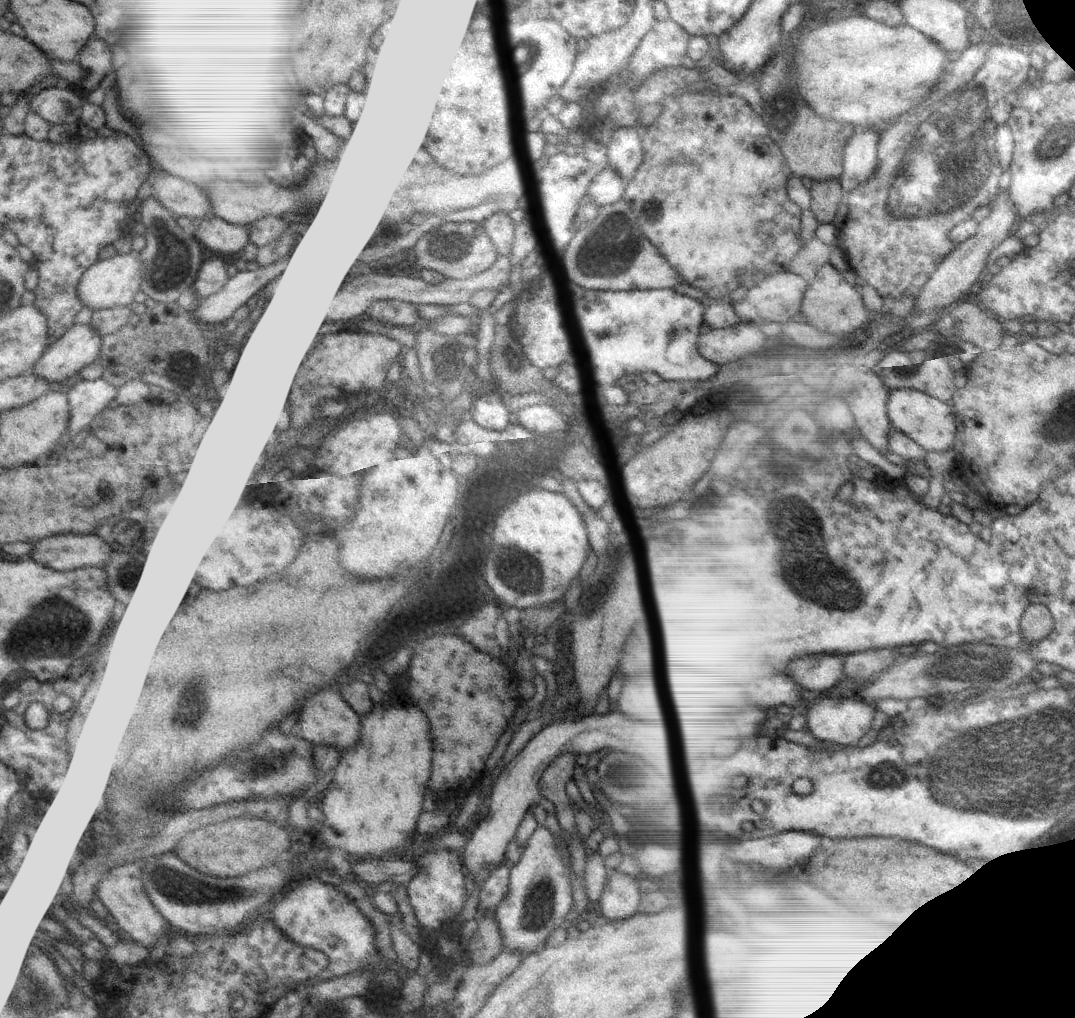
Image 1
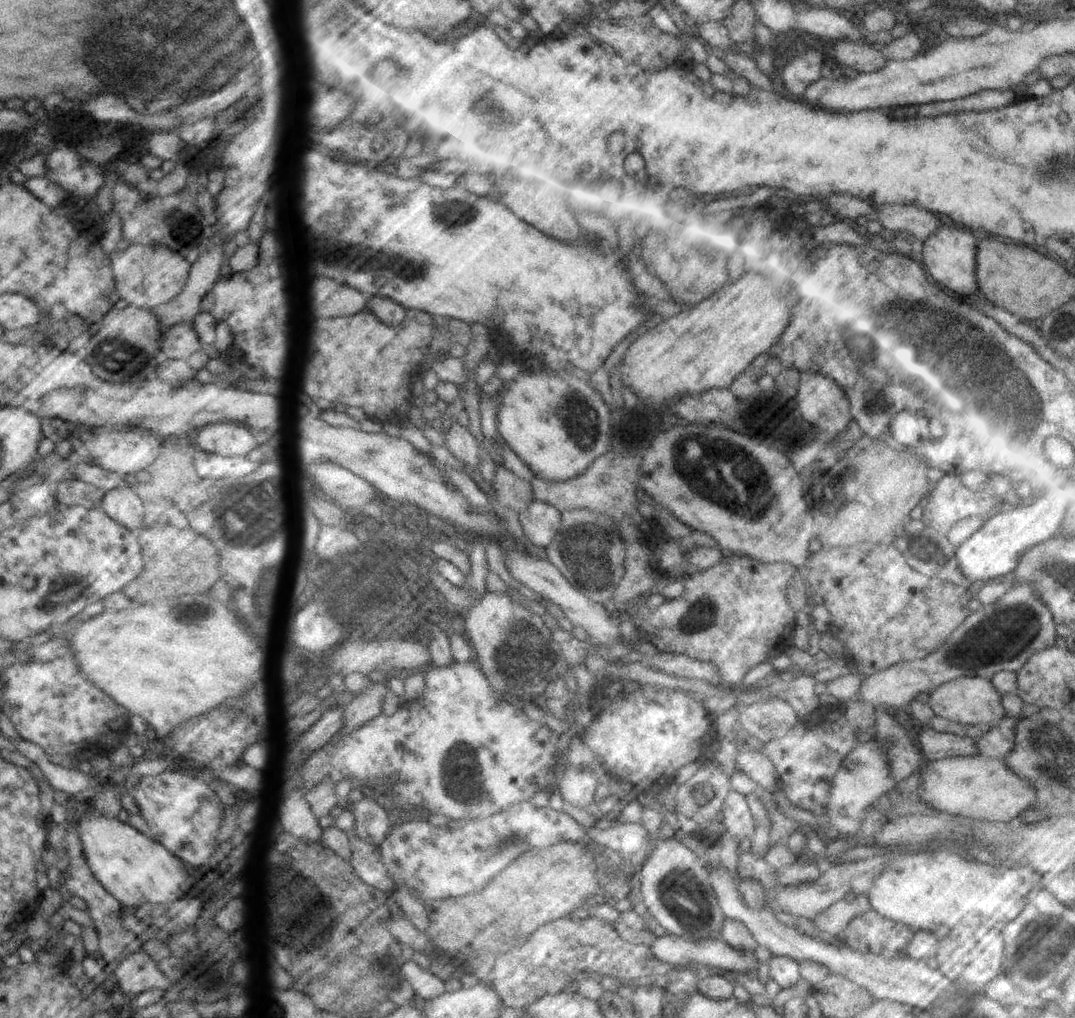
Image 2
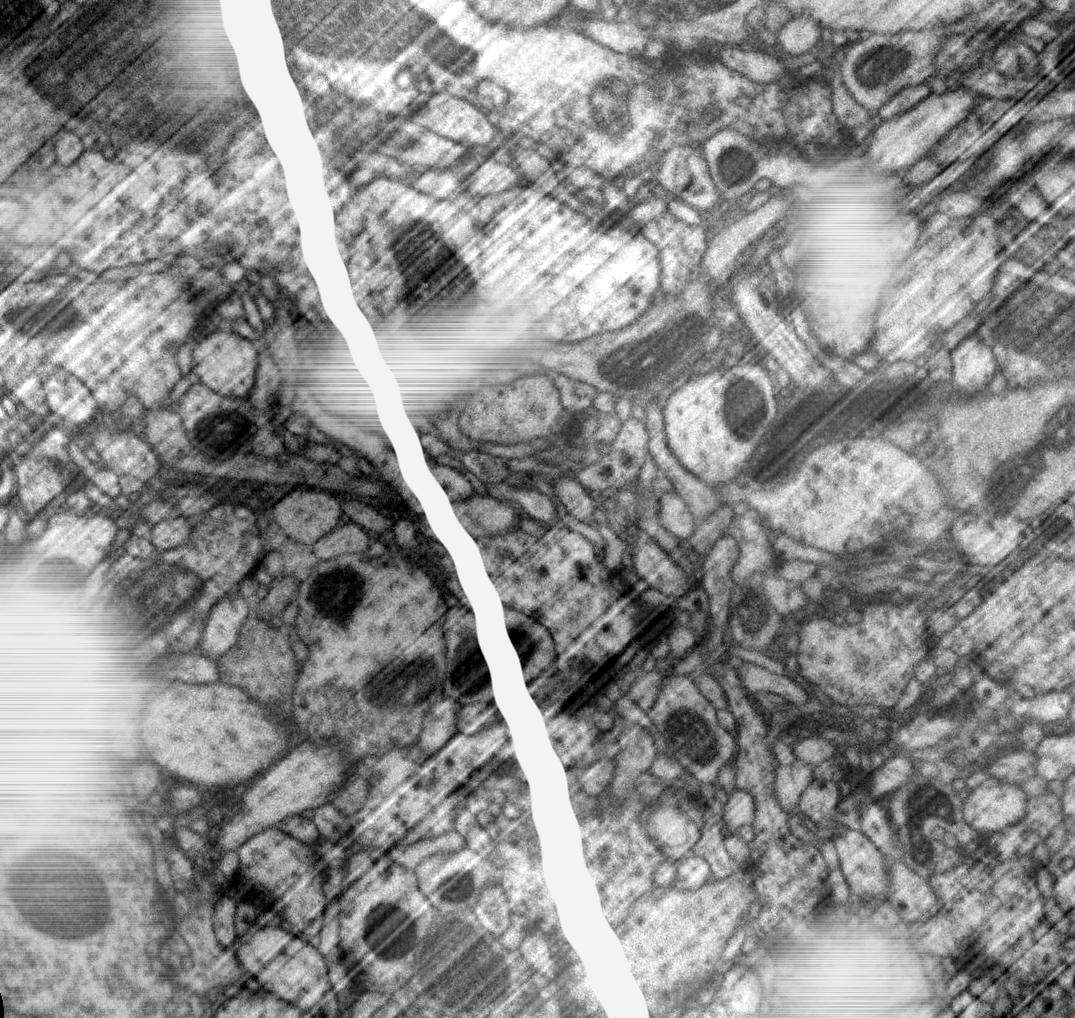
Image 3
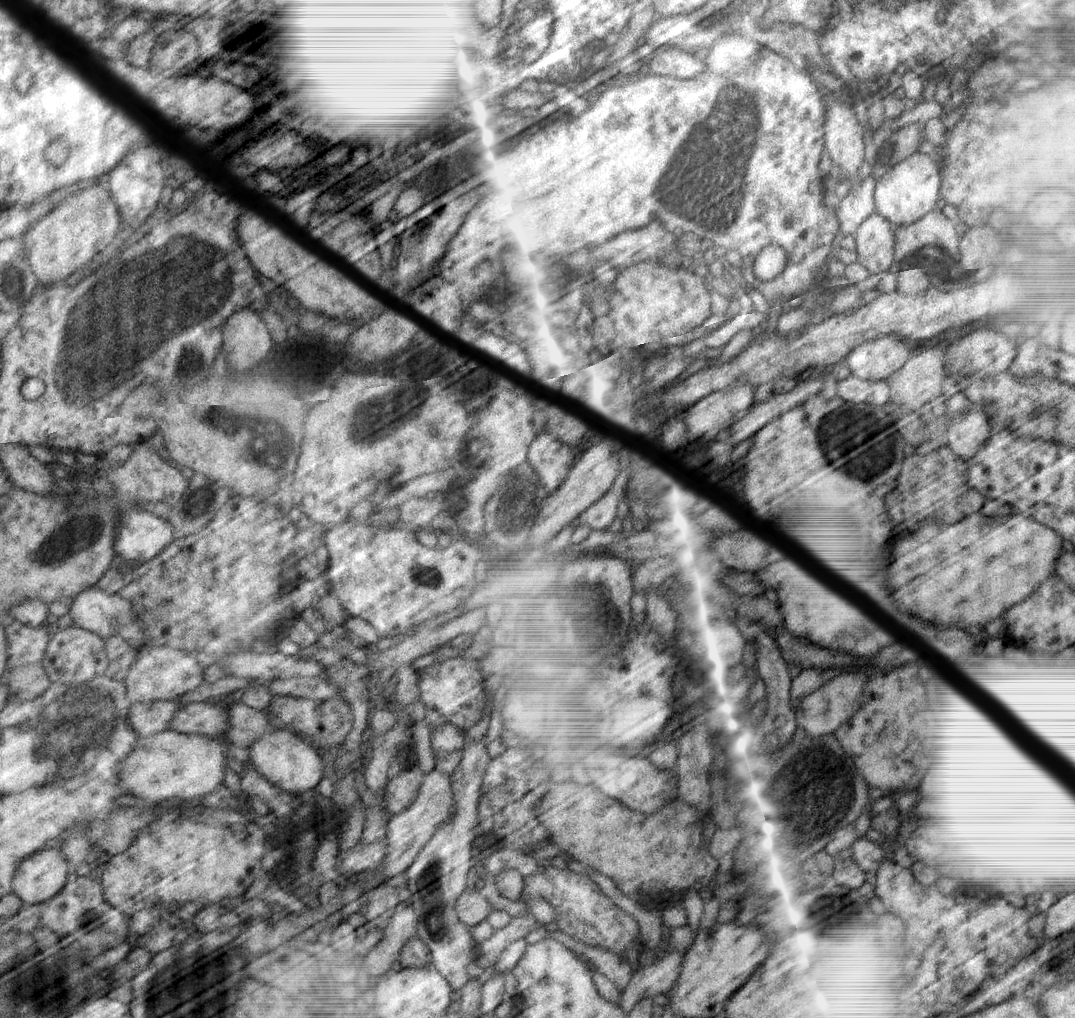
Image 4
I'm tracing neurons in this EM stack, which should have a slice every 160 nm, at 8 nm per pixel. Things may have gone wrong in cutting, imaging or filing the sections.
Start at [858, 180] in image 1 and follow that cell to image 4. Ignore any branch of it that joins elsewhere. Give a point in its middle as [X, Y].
[968, 431]

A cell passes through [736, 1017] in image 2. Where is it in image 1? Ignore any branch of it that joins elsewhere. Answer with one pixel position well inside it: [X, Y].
[60, 26]

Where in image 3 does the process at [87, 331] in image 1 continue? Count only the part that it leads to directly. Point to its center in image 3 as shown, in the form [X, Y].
[1057, 756]

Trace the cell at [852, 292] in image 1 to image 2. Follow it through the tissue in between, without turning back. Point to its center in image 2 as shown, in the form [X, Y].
[226, 440]

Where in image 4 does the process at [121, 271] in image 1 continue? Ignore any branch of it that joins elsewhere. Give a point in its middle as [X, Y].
[283, 757]

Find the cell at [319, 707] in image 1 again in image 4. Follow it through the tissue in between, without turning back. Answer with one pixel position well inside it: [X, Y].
[247, 342]

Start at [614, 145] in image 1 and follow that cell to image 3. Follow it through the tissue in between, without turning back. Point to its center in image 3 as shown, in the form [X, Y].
[440, 724]

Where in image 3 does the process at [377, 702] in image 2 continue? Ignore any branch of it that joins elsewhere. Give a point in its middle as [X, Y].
[492, 909]

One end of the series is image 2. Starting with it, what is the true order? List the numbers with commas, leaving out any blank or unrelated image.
2, 4, 3, 1

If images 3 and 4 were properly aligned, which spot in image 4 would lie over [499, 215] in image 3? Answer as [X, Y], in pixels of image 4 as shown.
[651, 100]

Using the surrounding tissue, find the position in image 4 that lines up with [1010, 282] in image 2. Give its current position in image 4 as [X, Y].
[70, 242]

